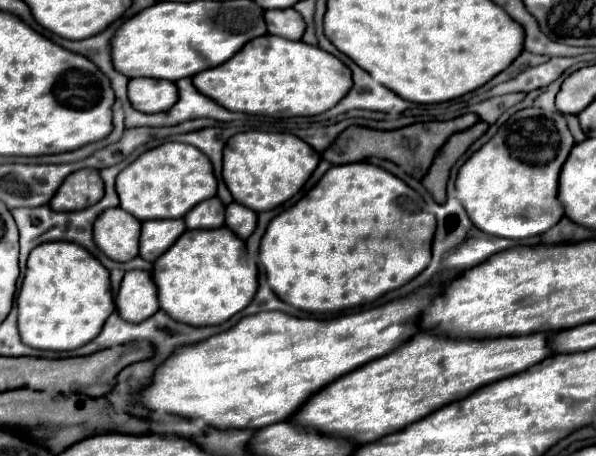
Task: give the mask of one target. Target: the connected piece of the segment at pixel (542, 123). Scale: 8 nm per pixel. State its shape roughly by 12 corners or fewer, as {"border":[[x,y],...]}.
{"border":[[562,113],[512,115],[458,171],[488,235],[528,239],[564,217],[574,139]]}

